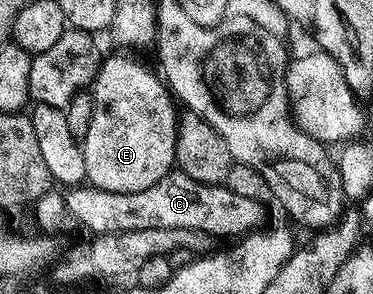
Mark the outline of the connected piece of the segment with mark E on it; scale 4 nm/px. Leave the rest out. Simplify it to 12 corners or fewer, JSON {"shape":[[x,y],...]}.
{"shape":[[107,53],[80,145],[89,185],[144,192],[175,169],[180,110]]}

